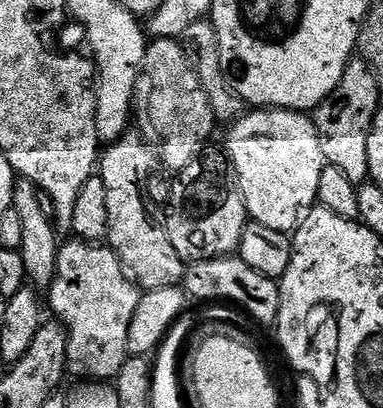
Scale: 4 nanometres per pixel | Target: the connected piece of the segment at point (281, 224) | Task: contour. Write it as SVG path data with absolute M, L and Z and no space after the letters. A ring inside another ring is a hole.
M259 108L257 111L247 112L229 126L230 134L226 137L224 148L230 155L230 162L234 164L234 175L238 178L238 190L242 192L242 198L246 204L246 216L250 221L260 223L264 227L272 227L272 231L280 231L287 235L293 234L298 224L310 214L310 210L318 205L318 192L320 191L320 171L327 165L326 157L320 147L320 135L316 131L313 120L305 112L293 109Z

